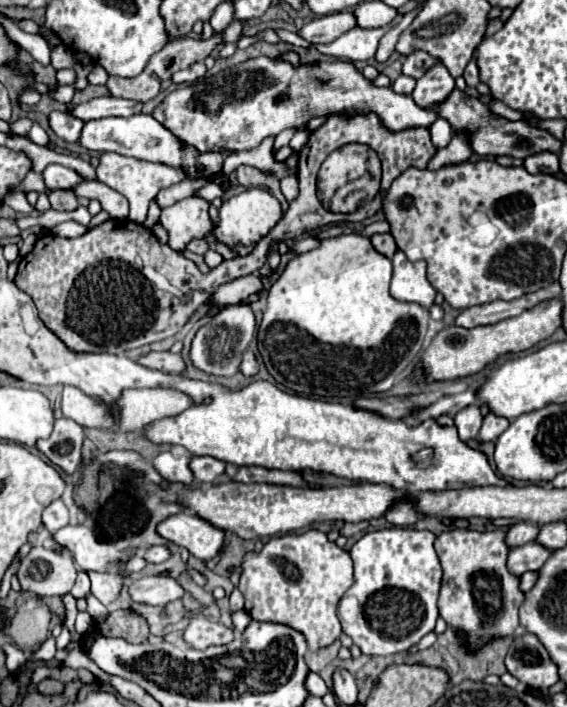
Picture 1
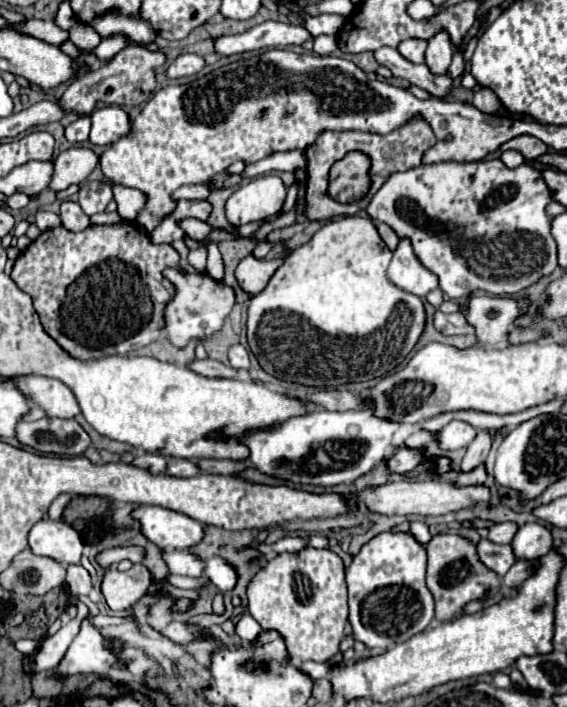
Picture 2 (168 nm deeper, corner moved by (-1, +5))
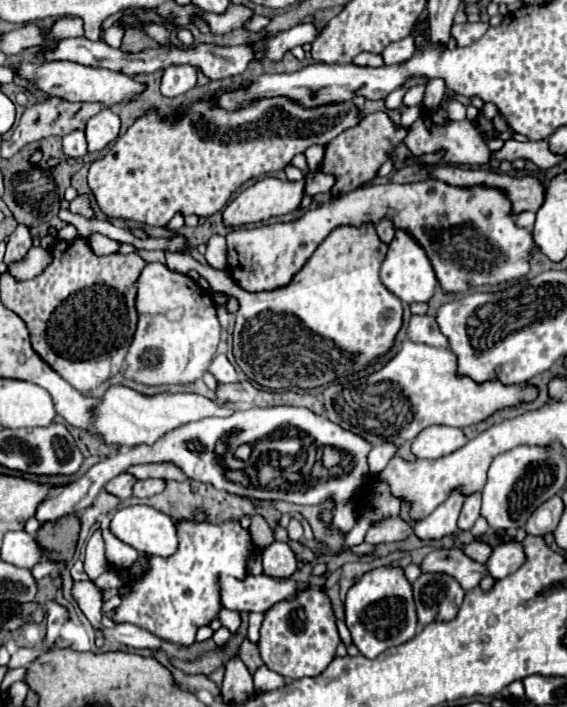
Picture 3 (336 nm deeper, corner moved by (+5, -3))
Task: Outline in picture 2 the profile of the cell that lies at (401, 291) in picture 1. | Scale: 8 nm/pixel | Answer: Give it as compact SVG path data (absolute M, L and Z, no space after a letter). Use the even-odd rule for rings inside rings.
M401 239L397 249L393 251L393 259L387 271L389 279L401 287L403 291L409 291L421 299L425 299L425 295L433 289L439 287L437 275L431 273L413 253L411 241Z

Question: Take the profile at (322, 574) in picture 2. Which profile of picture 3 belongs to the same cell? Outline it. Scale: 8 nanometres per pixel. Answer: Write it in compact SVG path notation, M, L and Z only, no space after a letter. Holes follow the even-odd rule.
M307 585L305 589L297 591L293 599L279 601L265 611L257 647L263 663L271 671L293 681L323 673L327 665L335 659L335 649L339 641L341 639L337 633L335 613L329 595L321 587Z

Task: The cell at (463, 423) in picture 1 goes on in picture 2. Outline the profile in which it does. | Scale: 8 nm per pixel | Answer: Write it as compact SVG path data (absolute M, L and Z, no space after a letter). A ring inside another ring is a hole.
M451 421L443 429L437 431L437 445L443 451L455 451L461 447L467 447L475 439L477 431L463 421Z

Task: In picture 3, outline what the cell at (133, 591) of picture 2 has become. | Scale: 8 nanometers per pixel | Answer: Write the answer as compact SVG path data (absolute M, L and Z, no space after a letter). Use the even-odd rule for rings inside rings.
M79 581L73 587L73 597L79 603L79 609L85 613L85 617L97 625L103 617L103 591L93 581Z

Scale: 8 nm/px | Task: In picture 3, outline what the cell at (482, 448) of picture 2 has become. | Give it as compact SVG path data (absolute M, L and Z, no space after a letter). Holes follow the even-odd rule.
M453 489L449 497L429 515L423 517L415 525L415 533L421 539L441 539L445 535L451 535L457 531L457 517L461 511L461 505L465 501L465 495L461 489Z

